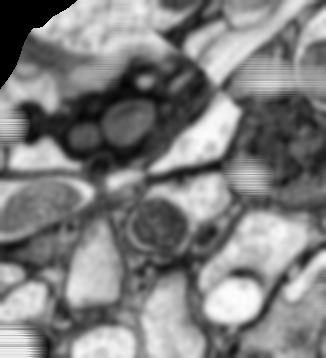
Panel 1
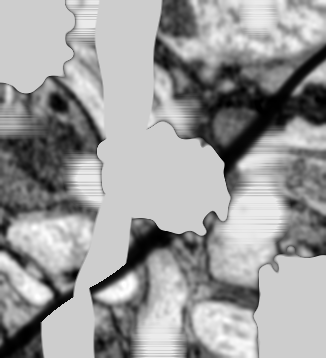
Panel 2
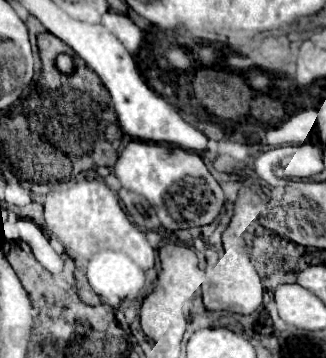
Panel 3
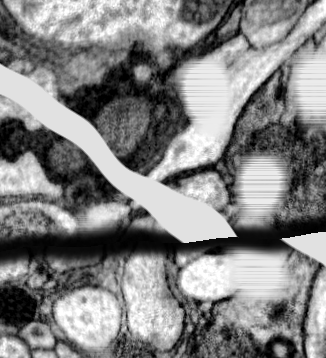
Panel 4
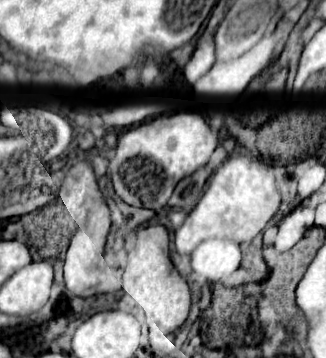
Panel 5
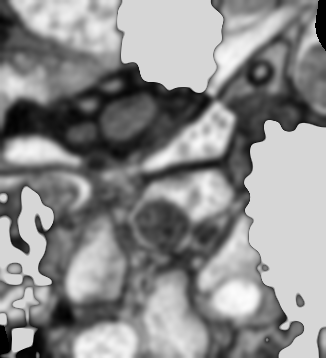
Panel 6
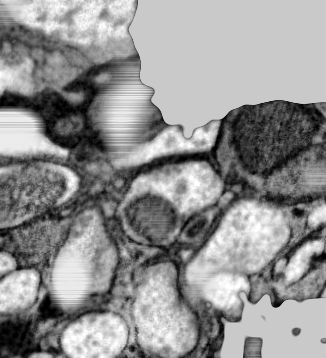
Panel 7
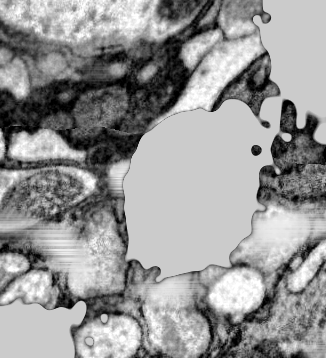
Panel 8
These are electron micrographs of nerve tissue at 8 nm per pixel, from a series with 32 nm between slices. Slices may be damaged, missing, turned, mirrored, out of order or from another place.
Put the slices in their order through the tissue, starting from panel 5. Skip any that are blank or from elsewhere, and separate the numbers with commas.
5, 7, 6, 3, 8, 1, 4, 2

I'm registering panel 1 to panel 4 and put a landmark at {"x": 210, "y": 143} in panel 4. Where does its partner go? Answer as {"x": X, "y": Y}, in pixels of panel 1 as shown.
{"x": 215, "y": 137}

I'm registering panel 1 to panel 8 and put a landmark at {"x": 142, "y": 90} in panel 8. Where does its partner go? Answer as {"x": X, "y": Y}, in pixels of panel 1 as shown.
{"x": 169, "y": 102}

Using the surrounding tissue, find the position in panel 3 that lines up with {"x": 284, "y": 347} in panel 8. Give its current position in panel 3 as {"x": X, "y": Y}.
{"x": 68, "y": 330}

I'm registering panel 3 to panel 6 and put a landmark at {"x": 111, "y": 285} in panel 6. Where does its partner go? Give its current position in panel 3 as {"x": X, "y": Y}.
{"x": 214, "y": 293}

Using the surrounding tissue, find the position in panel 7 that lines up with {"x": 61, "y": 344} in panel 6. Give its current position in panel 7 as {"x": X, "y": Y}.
{"x": 49, "y": 336}

